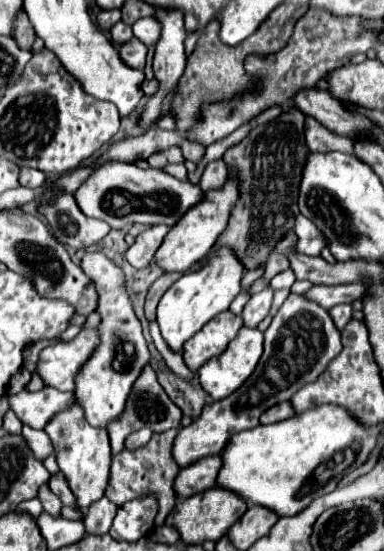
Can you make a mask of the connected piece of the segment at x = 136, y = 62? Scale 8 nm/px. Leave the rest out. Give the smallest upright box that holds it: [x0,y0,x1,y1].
[119,38,147,70]

